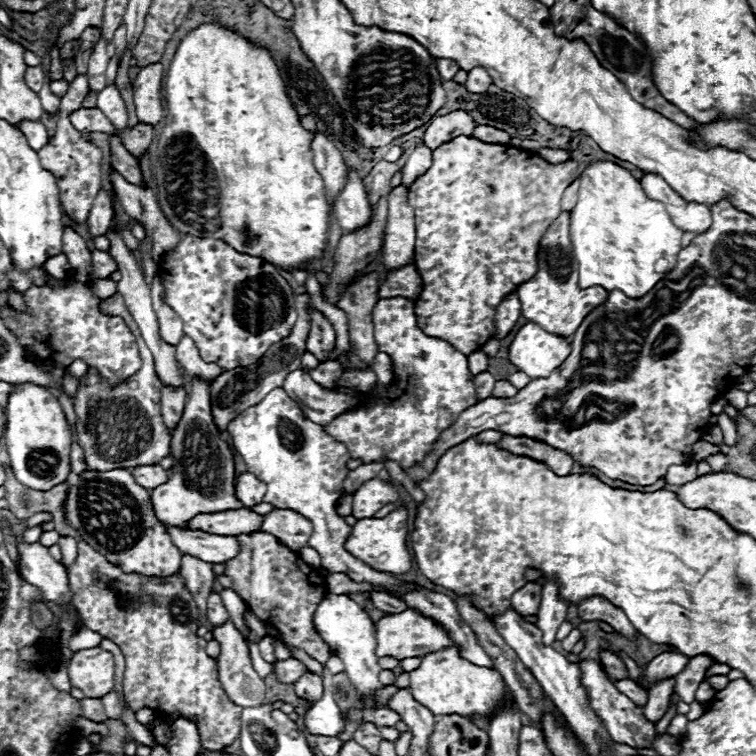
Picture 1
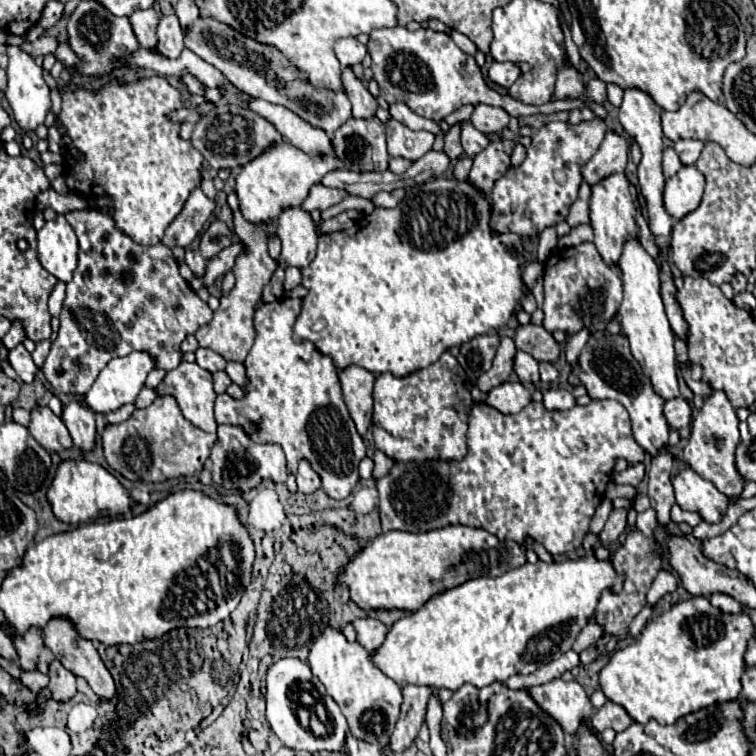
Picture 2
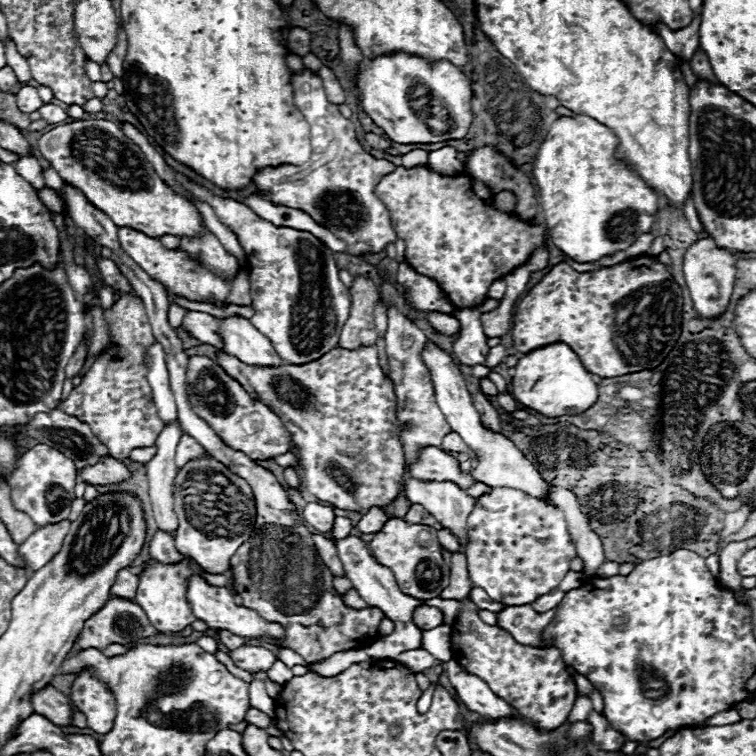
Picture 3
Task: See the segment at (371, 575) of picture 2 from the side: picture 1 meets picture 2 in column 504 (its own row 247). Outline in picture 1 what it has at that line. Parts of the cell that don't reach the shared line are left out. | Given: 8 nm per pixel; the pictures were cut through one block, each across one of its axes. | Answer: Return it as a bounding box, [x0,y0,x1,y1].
[518,212,608,336]

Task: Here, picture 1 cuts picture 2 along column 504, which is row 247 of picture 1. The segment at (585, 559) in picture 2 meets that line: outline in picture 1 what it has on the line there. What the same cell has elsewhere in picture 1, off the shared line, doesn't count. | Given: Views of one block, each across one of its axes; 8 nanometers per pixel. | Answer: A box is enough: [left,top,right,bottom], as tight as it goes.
[570,160,682,298]

